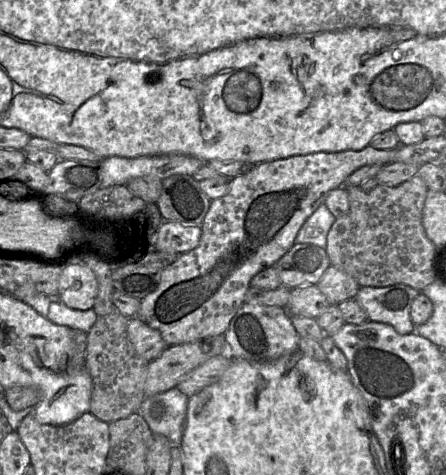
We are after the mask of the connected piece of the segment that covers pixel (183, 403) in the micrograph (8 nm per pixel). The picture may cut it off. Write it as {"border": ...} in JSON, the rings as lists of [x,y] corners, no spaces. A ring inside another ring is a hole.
{"border":[[[177,387],[146,397],[138,412],[146,421],[153,434],[167,437],[172,444],[181,442],[186,422],[189,397]],[[156,403],[165,405],[165,412],[161,417],[151,415],[152,407]]]}

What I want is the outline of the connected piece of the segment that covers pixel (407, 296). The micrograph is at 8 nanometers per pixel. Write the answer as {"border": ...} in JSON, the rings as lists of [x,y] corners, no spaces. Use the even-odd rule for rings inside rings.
{"border":[[[404,284],[387,287],[362,286],[354,299],[366,312],[368,320],[389,324],[397,333],[406,335],[415,332],[410,307],[419,293]]]}

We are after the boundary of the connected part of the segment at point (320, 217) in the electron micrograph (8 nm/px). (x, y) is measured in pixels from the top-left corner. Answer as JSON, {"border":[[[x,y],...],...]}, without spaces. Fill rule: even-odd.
{"border":[[[322,203],[302,225],[295,238],[295,243],[313,244],[326,249],[327,235],[335,219]]]}

